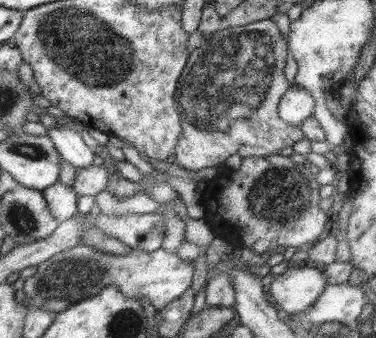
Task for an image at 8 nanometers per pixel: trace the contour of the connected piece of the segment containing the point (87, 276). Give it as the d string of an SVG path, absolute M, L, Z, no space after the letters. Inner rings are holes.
M78 243L76 246L56 253L37 264L34 274L26 277L23 283L24 301L28 303L28 308L40 308L56 314L72 304L98 294L107 286L113 286L126 298L131 298L139 303L143 298L146 298L150 306L159 312L171 300L183 294L185 288L191 284L192 275L192 262L187 263L179 259L176 254L164 251L161 246L152 252L132 249L129 253L124 253L123 255L113 255L112 253L100 252L91 246Z

